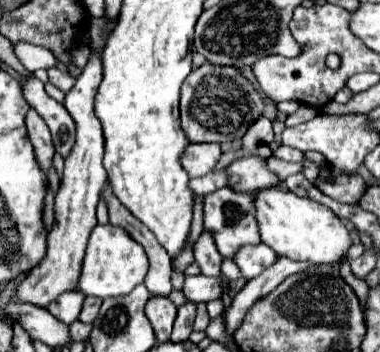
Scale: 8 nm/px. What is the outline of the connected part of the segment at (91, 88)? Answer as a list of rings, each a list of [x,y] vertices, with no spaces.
[[[91,54],[83,74],[75,80],[75,86],[65,94],[63,106],[77,124],[77,140],[71,154],[65,160],[63,182],[59,194],[55,196],[55,224],[47,236],[47,254],[43,262],[39,262],[39,266],[35,266],[29,272],[29,276],[25,278],[25,282],[21,282],[17,290],[23,302],[31,302],[35,306],[47,306],[59,294],[75,288],[89,234],[97,226],[95,208],[99,202],[99,194],[107,182],[107,172],[103,170],[103,132],[101,122],[93,112],[93,100],[97,94],[97,86],[101,84],[101,74],[101,56]]]

